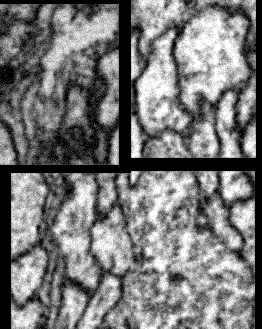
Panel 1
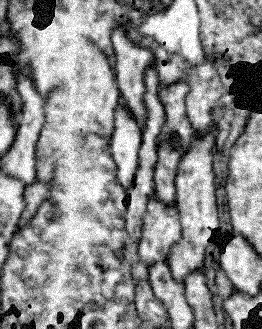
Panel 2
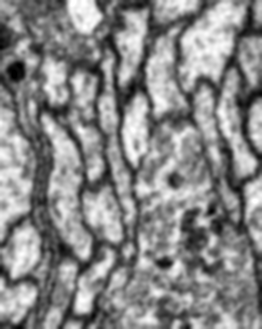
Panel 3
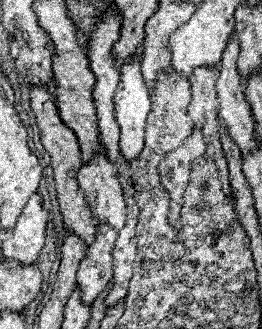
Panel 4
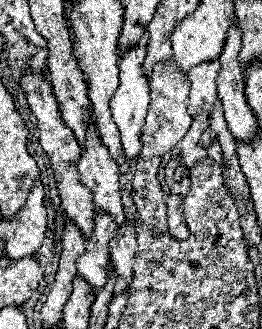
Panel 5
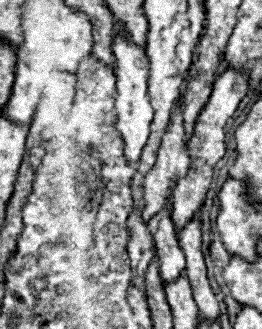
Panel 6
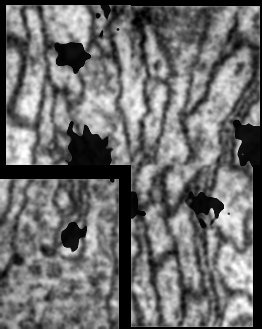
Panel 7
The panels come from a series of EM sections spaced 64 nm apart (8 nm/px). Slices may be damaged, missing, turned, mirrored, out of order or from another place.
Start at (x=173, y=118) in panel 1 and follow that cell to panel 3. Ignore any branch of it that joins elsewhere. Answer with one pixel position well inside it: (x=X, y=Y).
(x=159, y=70)

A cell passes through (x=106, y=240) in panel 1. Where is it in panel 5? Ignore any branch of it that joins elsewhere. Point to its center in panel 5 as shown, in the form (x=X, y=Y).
(x=100, y=174)

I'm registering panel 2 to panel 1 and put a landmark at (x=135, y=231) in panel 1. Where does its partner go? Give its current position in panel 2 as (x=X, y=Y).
(x=119, y=232)

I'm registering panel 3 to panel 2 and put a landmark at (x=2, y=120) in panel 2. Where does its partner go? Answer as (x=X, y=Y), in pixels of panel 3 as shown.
(x=259, y=127)

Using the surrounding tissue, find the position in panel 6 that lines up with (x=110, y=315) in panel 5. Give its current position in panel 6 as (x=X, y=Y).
(x=153, y=321)

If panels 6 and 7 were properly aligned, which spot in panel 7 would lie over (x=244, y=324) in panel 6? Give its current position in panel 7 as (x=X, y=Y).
(x=233, y=316)

